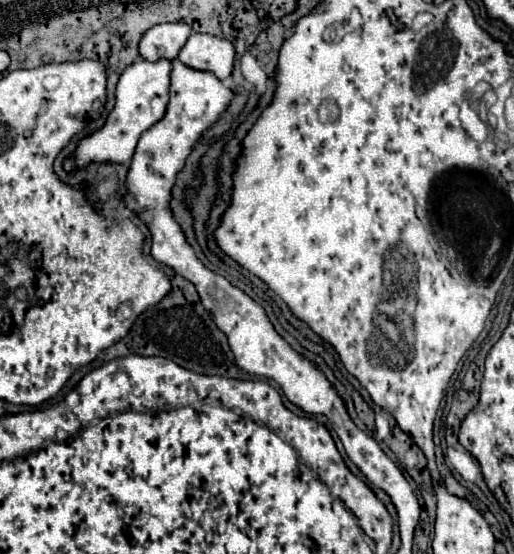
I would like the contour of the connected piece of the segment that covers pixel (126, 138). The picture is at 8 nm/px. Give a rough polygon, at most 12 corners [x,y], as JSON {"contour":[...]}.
{"contour":[[138,59],[116,85],[106,123],[64,159],[128,163],[164,117],[170,61]]}

